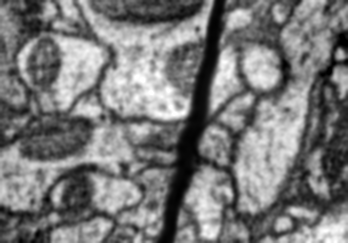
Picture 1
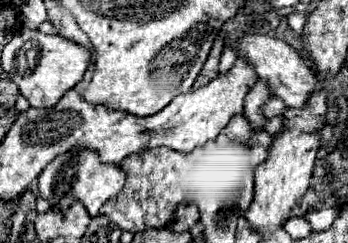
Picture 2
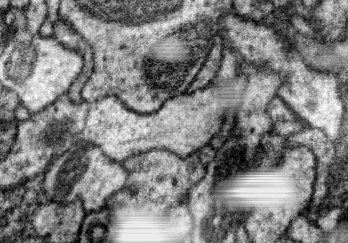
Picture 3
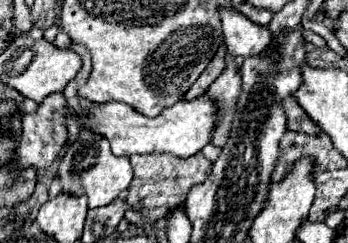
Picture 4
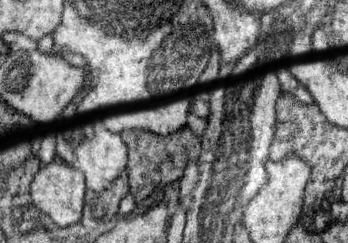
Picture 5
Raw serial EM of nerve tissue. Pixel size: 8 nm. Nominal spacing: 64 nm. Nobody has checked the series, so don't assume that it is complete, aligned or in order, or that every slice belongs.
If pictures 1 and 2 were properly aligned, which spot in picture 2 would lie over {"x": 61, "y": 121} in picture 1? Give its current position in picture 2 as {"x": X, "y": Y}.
{"x": 49, "y": 112}

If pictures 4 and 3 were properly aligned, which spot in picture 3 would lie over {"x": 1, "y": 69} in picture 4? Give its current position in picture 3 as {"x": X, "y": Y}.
{"x": 0, "y": 73}

